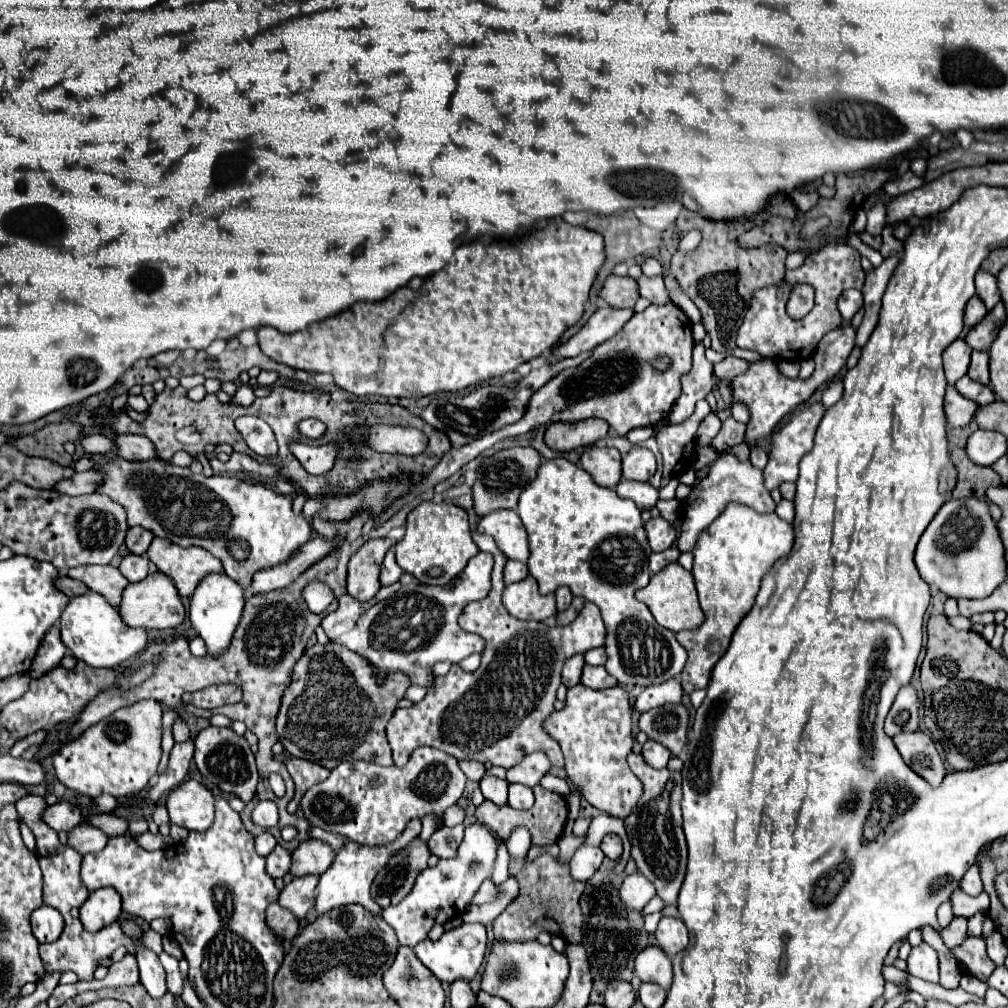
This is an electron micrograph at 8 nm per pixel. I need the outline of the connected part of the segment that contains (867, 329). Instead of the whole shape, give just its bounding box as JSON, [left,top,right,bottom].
[856,256,900,346]

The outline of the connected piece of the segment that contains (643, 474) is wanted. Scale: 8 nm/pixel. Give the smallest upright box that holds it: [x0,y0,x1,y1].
[622,446,656,482]

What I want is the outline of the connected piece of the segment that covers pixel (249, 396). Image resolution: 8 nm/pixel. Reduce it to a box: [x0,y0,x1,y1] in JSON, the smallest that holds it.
[232,384,254,406]

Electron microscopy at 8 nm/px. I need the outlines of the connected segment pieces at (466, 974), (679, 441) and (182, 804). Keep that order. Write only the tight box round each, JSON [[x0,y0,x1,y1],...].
[[414,922,488,982],[658,400,710,478],[166,780,214,832]]

